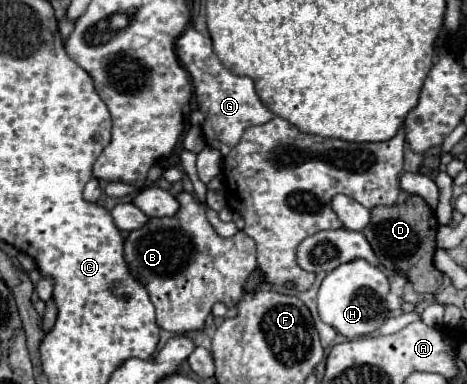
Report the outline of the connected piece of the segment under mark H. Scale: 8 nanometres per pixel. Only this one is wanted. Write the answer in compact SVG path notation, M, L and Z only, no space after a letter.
M354 260L334 268L320 284L318 290L318 314L320 320L332 326L344 338L366 336L378 330L388 318L390 310L386 306L388 278L382 270L368 264L366 260Z

